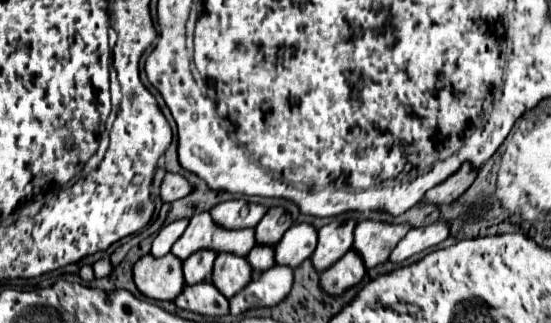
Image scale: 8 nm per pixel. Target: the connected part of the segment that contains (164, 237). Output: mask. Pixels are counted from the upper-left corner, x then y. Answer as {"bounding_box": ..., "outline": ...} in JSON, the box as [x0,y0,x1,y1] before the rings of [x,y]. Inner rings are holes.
{"bounding_box":[150,218,188,258],"outline":[[[180,218],[180,220],[170,222],[168,226],[164,226],[164,228],[160,230],[160,234],[156,236],[150,252],[152,252],[156,258],[168,254],[168,252],[172,250],[174,242],[176,242],[176,240],[182,236],[182,232],[186,230],[186,226],[188,226],[188,218]]]}

